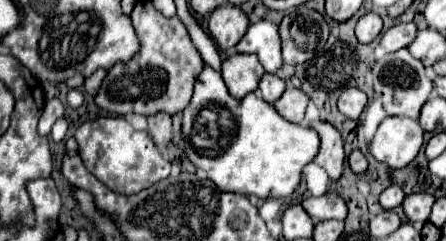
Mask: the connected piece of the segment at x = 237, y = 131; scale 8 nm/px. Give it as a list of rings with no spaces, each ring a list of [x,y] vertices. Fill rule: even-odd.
[[[209,65],[201,71],[193,99],[183,111],[183,141],[187,159],[195,167],[205,169],[221,191],[255,195],[259,199],[289,197],[299,187],[303,167],[319,151],[315,129],[289,123],[257,93],[249,93],[241,101],[233,99],[221,75]]]

